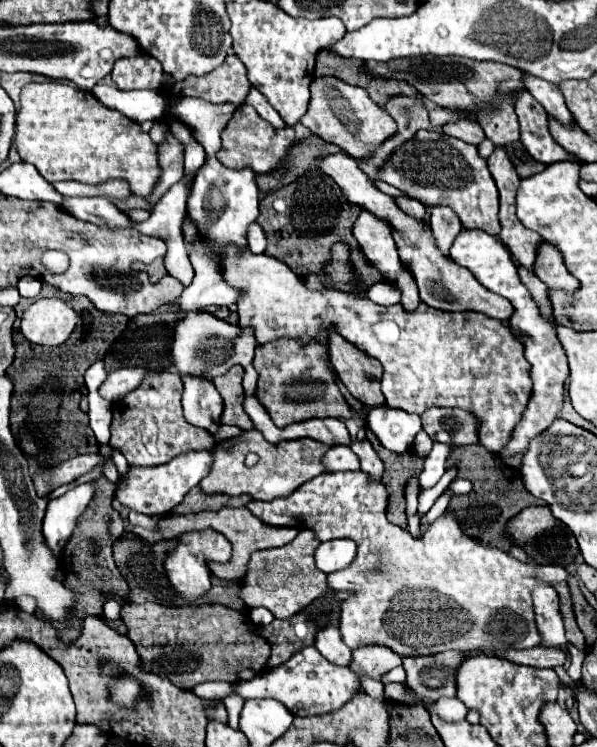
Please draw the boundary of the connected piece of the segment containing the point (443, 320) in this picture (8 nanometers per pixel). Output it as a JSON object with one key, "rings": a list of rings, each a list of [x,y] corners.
{"rings":[[[186,213],[182,232],[188,254],[192,251],[199,253],[215,253],[221,257],[221,273],[223,279],[239,289],[237,299],[237,313],[239,313],[239,325],[241,327],[253,327],[257,343],[263,345],[267,341],[279,339],[279,337],[313,337],[321,339],[327,337],[327,329],[335,325],[335,329],[351,343],[355,343],[359,349],[367,351],[371,357],[379,359],[385,373],[381,381],[381,391],[387,399],[387,405],[399,407],[407,413],[421,415],[427,407],[459,407],[463,411],[469,411],[477,423],[477,437],[479,445],[485,447],[491,453],[499,453],[511,439],[513,429],[523,419],[523,411],[531,399],[533,381],[531,381],[531,363],[523,355],[523,345],[519,339],[507,331],[507,327],[477,311],[441,311],[433,309],[427,303],[421,303],[415,311],[405,311],[401,303],[397,305],[377,305],[369,301],[367,297],[355,297],[353,293],[345,291],[309,291],[305,283],[299,281],[299,277],[279,259],[267,257],[265,253],[253,255],[249,247],[239,247],[235,243],[215,247],[209,243],[199,229],[189,220]]]}

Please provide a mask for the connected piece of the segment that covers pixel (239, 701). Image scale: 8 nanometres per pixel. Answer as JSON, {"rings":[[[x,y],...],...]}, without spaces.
{"rings":[[[229,695],[222,700],[228,712],[228,725],[239,730],[239,716],[245,700],[238,695]]]}

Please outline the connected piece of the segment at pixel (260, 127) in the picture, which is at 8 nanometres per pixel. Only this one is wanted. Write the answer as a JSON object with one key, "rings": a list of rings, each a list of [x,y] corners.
{"rings":[[[243,105],[243,107],[235,109],[235,115],[223,129],[221,139],[223,139],[223,147],[219,149],[217,159],[225,167],[231,167],[231,169],[251,167],[255,173],[269,173],[269,171],[277,169],[285,159],[287,147],[297,141],[295,131],[291,127],[287,127],[287,129],[271,127],[271,123],[261,119],[259,113],[251,105]]]}

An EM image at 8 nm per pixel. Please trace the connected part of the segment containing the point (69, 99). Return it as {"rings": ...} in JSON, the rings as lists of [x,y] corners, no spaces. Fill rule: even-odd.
{"rings":[[[57,81],[23,87],[15,145],[21,159],[35,165],[49,183],[103,183],[111,177],[123,177],[131,183],[133,195],[147,197],[159,177],[157,145],[135,121],[107,109],[93,93]]]}

